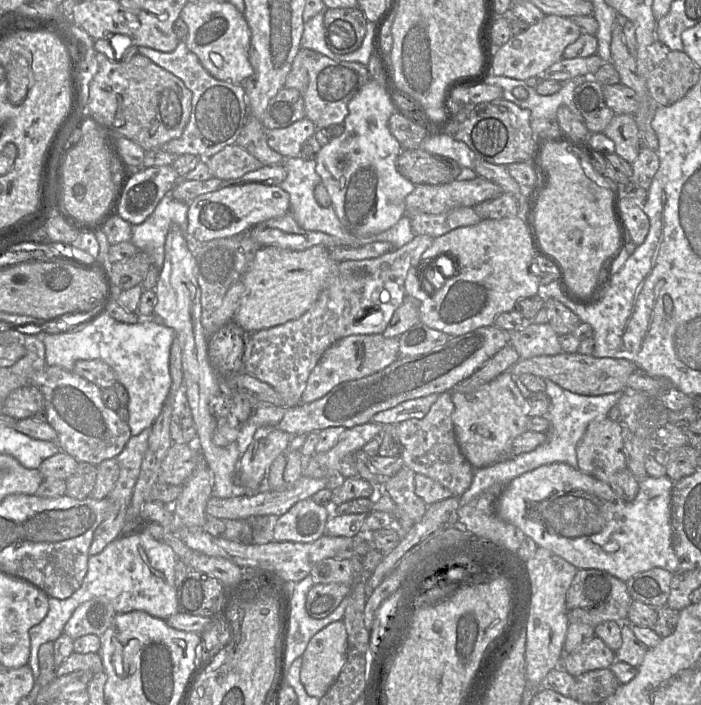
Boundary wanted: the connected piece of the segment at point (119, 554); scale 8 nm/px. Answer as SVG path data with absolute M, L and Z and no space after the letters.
M128 533L108 544L103 551L89 556L88 568L83 582L69 598L59 600L49 597L49 610L45 618L29 630L30 656L28 665L33 677L39 676L38 651L46 642L54 642L62 633L74 611L84 602L98 596L105 597L115 612L143 611L166 620L176 614L177 587L174 583L177 556L172 548L149 533Z

